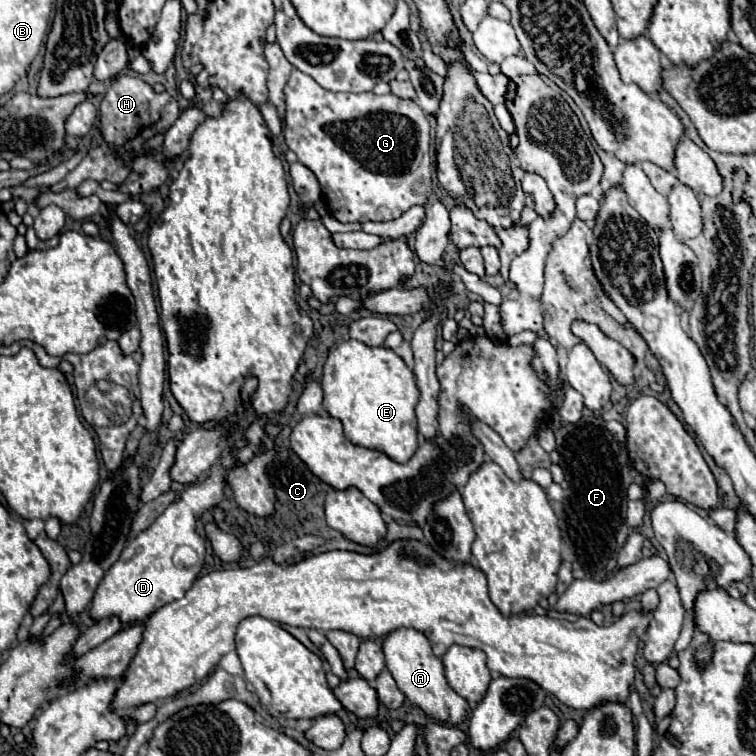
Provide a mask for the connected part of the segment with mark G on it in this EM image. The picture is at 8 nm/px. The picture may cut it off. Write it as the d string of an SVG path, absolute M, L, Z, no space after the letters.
M293 69L291 77L289 77L289 83L285 85L285 103L287 103L287 113L285 113L285 125L283 125L283 137L287 141L287 147L299 157L299 161L309 167L315 177L319 179L319 185L323 185L323 195L325 195L325 201L327 201L327 209L329 213L341 221L341 223L365 223L365 221L389 221L389 219L397 219L401 213L405 213L409 207L413 205L423 205L427 201L427 197L431 195L431 183L432 183L432 168L431 158L429 154L430 145L430 124L427 121L427 117L423 115L421 107L411 101L411 99L399 99L395 97L393 93L387 93L387 95L375 95L375 93L333 93L333 91L327 91L323 89L313 77L301 73L299 69Z

